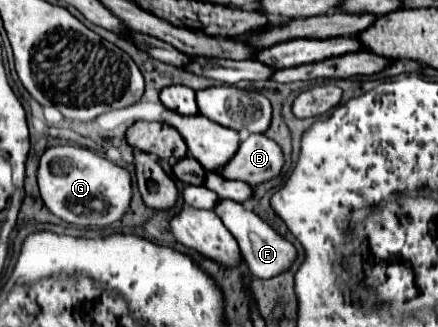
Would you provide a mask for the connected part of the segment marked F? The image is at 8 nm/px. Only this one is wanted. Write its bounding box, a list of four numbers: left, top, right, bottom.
[215,200,297,278]

